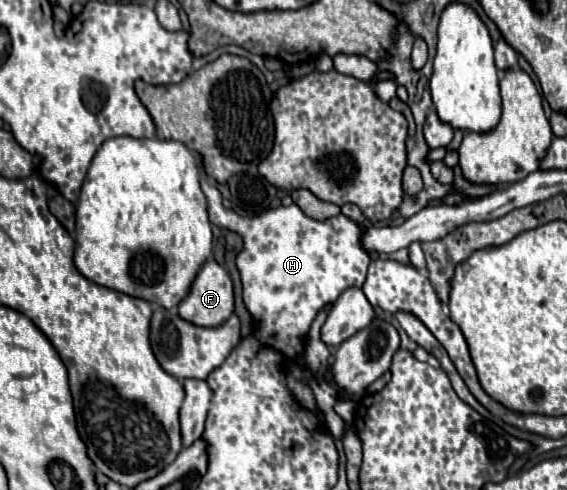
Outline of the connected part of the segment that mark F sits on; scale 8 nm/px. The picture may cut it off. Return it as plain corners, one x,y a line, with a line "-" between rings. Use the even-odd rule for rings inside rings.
214,259
204,261
190,285
190,293
178,305
178,315
200,327
216,327
224,323
232,315
232,311
234,311
234,291
230,275

